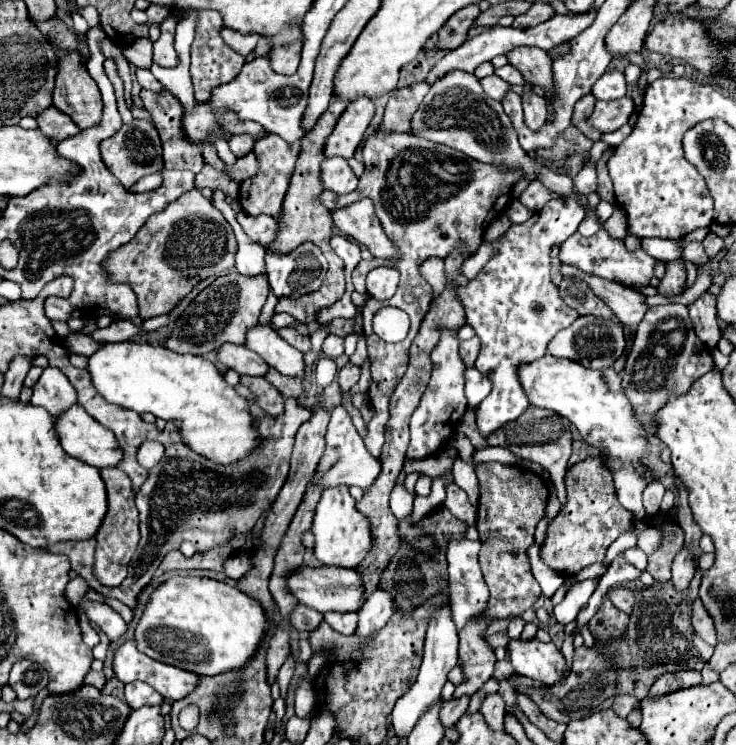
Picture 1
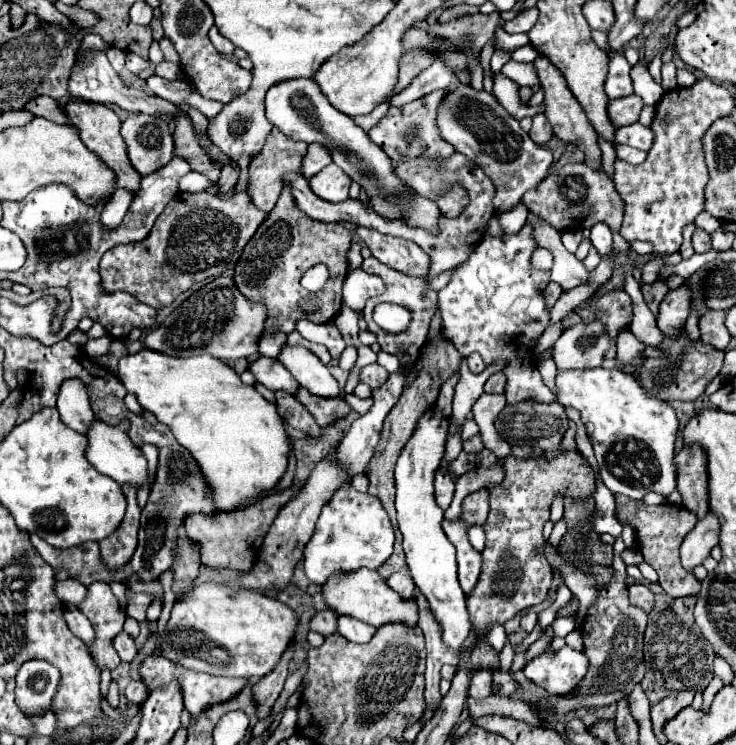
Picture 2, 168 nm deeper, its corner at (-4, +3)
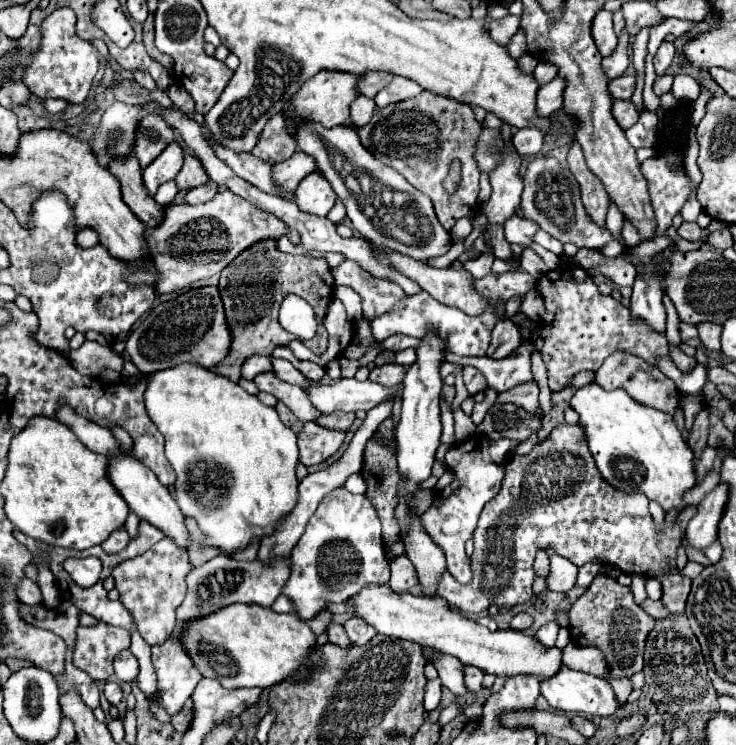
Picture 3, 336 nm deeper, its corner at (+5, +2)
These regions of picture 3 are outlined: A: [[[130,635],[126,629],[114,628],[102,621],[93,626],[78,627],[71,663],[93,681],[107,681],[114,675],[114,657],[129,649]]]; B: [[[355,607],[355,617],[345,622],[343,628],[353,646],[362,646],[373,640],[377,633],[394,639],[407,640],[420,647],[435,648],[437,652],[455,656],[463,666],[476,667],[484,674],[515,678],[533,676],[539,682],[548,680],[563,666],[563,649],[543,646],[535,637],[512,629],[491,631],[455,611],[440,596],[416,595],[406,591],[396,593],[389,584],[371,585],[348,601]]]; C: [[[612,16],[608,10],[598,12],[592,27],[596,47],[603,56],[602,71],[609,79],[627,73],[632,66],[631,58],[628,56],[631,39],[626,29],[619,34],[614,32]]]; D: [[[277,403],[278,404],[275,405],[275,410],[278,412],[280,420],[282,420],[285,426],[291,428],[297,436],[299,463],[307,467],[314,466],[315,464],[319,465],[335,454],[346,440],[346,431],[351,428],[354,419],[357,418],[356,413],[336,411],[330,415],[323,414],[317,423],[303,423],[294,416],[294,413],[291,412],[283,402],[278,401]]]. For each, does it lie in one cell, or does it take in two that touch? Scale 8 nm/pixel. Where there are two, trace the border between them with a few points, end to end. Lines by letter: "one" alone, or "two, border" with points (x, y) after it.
A: one
B: two, border (355, 617), (361, 617), (367, 621), (377, 632)
C: two, border (618, 34), (618, 42), (613, 51), (610, 55), (603, 57)
D: two, border (316, 423), (331, 428), (345, 431)

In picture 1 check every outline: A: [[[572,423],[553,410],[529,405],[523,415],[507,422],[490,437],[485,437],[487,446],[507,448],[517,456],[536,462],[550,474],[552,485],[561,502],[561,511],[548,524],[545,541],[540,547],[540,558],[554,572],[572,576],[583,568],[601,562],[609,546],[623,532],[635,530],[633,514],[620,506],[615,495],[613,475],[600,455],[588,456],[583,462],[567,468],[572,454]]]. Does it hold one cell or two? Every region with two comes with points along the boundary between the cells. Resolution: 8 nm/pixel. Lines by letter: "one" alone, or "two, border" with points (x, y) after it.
A: two, border (567, 468), (563, 479), (565, 503), (561, 509)

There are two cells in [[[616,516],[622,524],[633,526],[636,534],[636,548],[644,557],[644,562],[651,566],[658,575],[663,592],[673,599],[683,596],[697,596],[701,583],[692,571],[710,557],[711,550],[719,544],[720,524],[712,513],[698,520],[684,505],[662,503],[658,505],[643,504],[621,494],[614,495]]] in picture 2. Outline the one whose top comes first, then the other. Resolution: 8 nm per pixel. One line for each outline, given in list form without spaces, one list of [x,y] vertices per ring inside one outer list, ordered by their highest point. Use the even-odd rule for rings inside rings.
[[[621,494],[614,495],[616,501],[616,516],[622,524],[633,526],[636,534],[636,548],[644,557],[644,562],[651,566],[658,575],[659,585],[663,592],[673,599],[683,596],[697,596],[701,590],[701,583],[697,581],[693,573],[689,573],[681,567],[680,545],[685,535],[696,527],[698,519],[691,514],[684,505],[672,505],[662,503],[658,505],[643,504],[640,500],[634,500]]]
[[[712,513],[698,520],[696,527],[691,529],[680,545],[681,567],[692,573],[695,567],[703,564],[710,557],[711,550],[719,544],[720,524]]]

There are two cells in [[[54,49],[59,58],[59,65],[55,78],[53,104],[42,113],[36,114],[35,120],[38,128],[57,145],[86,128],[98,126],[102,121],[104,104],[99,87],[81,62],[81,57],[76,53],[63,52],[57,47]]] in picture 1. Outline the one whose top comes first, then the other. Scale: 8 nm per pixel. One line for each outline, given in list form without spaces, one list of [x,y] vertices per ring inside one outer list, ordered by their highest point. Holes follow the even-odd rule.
[[[54,47],[59,58],[58,73],[55,78],[53,92],[53,106],[71,117],[72,122],[80,127],[80,131],[92,126],[98,126],[103,116],[103,101],[95,80],[81,62],[81,57],[76,53],[67,53]]]
[[[53,105],[42,113],[36,114],[35,120],[37,120],[38,128],[51,138],[55,145],[80,132],[80,127],[72,122],[71,117]]]

